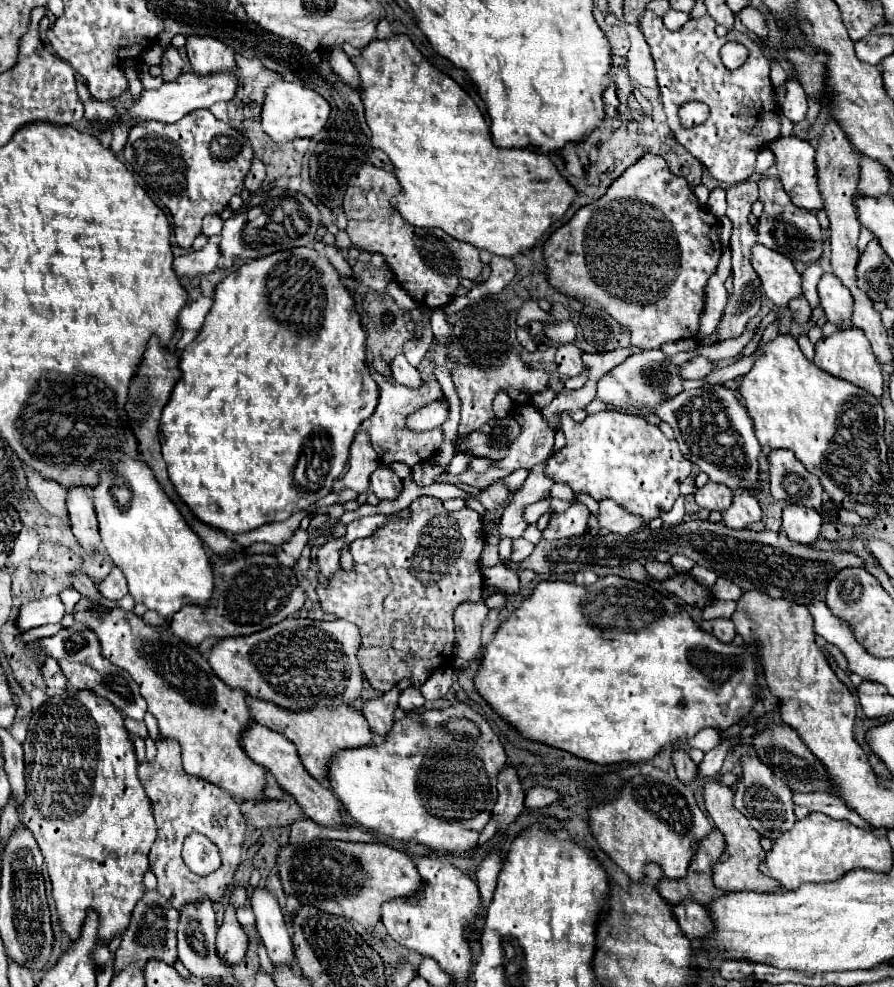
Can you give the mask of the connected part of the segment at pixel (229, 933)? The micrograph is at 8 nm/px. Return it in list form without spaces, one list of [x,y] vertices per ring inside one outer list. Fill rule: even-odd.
[[[231,903],[225,905],[225,917],[223,917],[223,925],[217,931],[215,947],[217,947],[217,955],[221,955],[221,959],[225,959],[225,963],[229,965],[235,965],[245,957],[247,935],[243,927],[237,923],[235,907]]]

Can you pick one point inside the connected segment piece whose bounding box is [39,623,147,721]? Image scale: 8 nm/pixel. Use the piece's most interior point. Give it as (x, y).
(76, 649)

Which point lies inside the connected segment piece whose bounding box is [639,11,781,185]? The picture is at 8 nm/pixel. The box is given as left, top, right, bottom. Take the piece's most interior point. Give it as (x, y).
(744, 117)

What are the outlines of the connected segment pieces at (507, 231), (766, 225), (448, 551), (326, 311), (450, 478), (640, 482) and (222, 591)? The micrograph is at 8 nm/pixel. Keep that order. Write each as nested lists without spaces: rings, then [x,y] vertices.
[[[393,35],[389,39],[373,39],[373,43],[367,43],[361,49],[359,57],[351,57],[351,63],[355,65],[355,69],[359,71],[359,85],[361,85],[361,99],[365,105],[365,119],[367,125],[371,129],[371,145],[385,151],[393,163],[393,175],[397,177],[401,191],[397,193],[397,197],[391,199],[391,205],[415,227],[439,227],[443,229],[447,235],[451,235],[453,239],[465,241],[469,245],[477,245],[481,251],[489,251],[491,255],[503,255],[503,257],[513,257],[517,253],[523,253],[527,249],[531,249],[541,237],[543,233],[549,229],[551,223],[555,223],[557,219],[561,219],[567,211],[567,207],[573,203],[573,199],[577,197],[575,189],[559,175],[559,171],[555,171],[555,165],[551,163],[551,159],[547,155],[541,155],[537,151],[531,149],[499,149],[493,145],[491,141],[491,133],[489,127],[481,115],[481,111],[477,109],[475,101],[442,71],[433,67],[421,53],[419,49],[411,43],[411,39],[407,35]]]
[[[763,179],[759,183],[759,199],[765,205],[763,215],[759,217],[759,223],[757,223],[759,243],[789,257],[795,263],[815,263],[823,255],[823,247],[825,247],[825,235],[823,235],[823,229],[819,227],[817,217],[809,211],[795,207],[789,195],[785,195],[785,189],[781,187],[781,183],[773,179]]]
[[[421,497],[417,501],[413,501],[409,505],[409,519],[393,519],[393,521],[387,521],[383,527],[379,527],[375,533],[371,533],[369,537],[365,539],[357,539],[351,543],[349,551],[353,555],[353,563],[355,567],[351,571],[343,571],[339,569],[333,577],[329,577],[329,585],[317,585],[317,597],[319,597],[319,605],[321,605],[321,611],[323,613],[329,613],[329,615],[335,615],[339,619],[347,619],[351,623],[355,623],[359,627],[359,633],[361,633],[361,647],[359,647],[359,663],[361,663],[361,669],[363,669],[363,677],[371,683],[371,687],[375,691],[381,691],[381,693],[387,693],[391,691],[401,679],[409,679],[411,681],[411,687],[421,687],[427,677],[447,665],[451,661],[451,655],[453,655],[453,641],[455,641],[455,631],[453,631],[453,611],[457,609],[459,603],[463,601],[479,601],[481,599],[481,593],[483,593],[483,575],[481,575],[481,567],[479,567],[479,557],[481,557],[481,549],[483,549],[483,523],[481,523],[481,515],[471,511],[471,509],[461,509],[461,511],[447,511],[441,503],[441,499],[435,499],[435,497]]]
[[[299,247],[299,249],[289,249],[283,253],[261,257],[257,261],[249,261],[241,265],[237,271],[229,273],[217,285],[213,307],[205,317],[201,333],[181,353],[181,379],[177,381],[169,397],[169,403],[163,409],[161,427],[159,427],[163,459],[167,463],[169,479],[177,495],[181,497],[181,501],[187,503],[189,511],[201,523],[213,529],[219,529],[227,535],[247,533],[267,523],[285,521],[293,513],[307,509],[309,505],[317,503],[319,499],[323,499],[327,493],[333,491],[335,479],[343,473],[347,465],[349,447],[353,443],[353,437],[359,425],[367,417],[373,415],[377,407],[377,399],[379,399],[377,383],[373,381],[367,361],[365,361],[365,331],[353,307],[351,295],[343,287],[339,273],[333,269],[327,257],[321,257],[315,249]]]
[[[527,403],[525,407],[521,407],[521,411],[515,411],[513,417],[519,421],[519,425],[521,425],[523,431],[521,431],[521,435],[515,439],[515,443],[509,447],[509,453],[507,453],[505,459],[497,461],[497,463],[495,463],[489,471],[485,471],[485,473],[477,473],[477,471],[473,471],[471,467],[467,467],[467,469],[465,469],[463,473],[459,473],[459,475],[441,473],[441,475],[435,477],[435,483],[451,483],[451,485],[465,483],[465,485],[471,485],[471,487],[477,487],[477,489],[487,489],[487,485],[489,485],[489,487],[495,485],[499,479],[511,475],[511,473],[517,471],[519,467],[525,467],[525,469],[529,471],[529,469],[535,467],[537,463],[545,461],[547,455],[549,455],[549,451],[551,451],[551,447],[553,447],[553,441],[555,441],[555,433],[553,433],[553,429],[549,429],[549,425],[543,421],[541,413],[539,413],[535,407],[531,407],[529,403]]]
[[[605,411],[597,415],[589,415],[581,425],[575,425],[569,415],[563,415],[563,433],[567,445],[547,459],[547,475],[553,481],[563,481],[571,485],[571,489],[585,491],[593,499],[613,499],[629,513],[641,515],[645,523],[659,517],[663,511],[669,511],[679,497],[679,485],[691,475],[691,463],[681,455],[677,441],[667,439],[657,425],[647,423],[641,417]]]
[[[273,555],[239,557],[231,563],[217,565],[213,569],[213,575],[215,589],[211,603],[207,603],[205,607],[181,607],[181,611],[177,611],[177,615],[173,615],[171,619],[171,631],[189,645],[197,645],[207,637],[249,635],[265,627],[277,625],[283,619],[295,615],[307,599],[293,569],[279,563]]]

